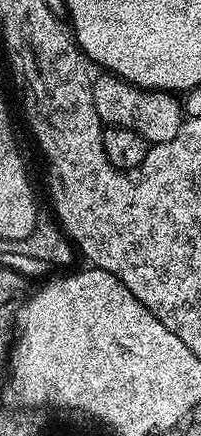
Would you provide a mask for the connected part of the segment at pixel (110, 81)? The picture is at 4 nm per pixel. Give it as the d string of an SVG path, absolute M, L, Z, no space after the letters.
M106 71L92 76L93 107L97 107L97 115L104 126L116 125L140 133L151 145L160 145L177 131L181 131L185 114L180 98L173 93L163 93L159 89L138 89L125 79Z

